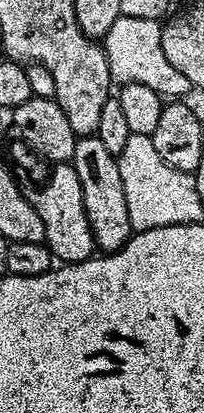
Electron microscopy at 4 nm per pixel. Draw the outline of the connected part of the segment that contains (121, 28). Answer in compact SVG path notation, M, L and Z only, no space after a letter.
M118 16L116 22L112 22L112 30L108 30L108 34L104 38L104 47L110 78L115 85L143 84L161 89L162 80L170 88L180 84L176 66L172 66L172 62L168 62L168 58L164 58L162 24L158 20Z

